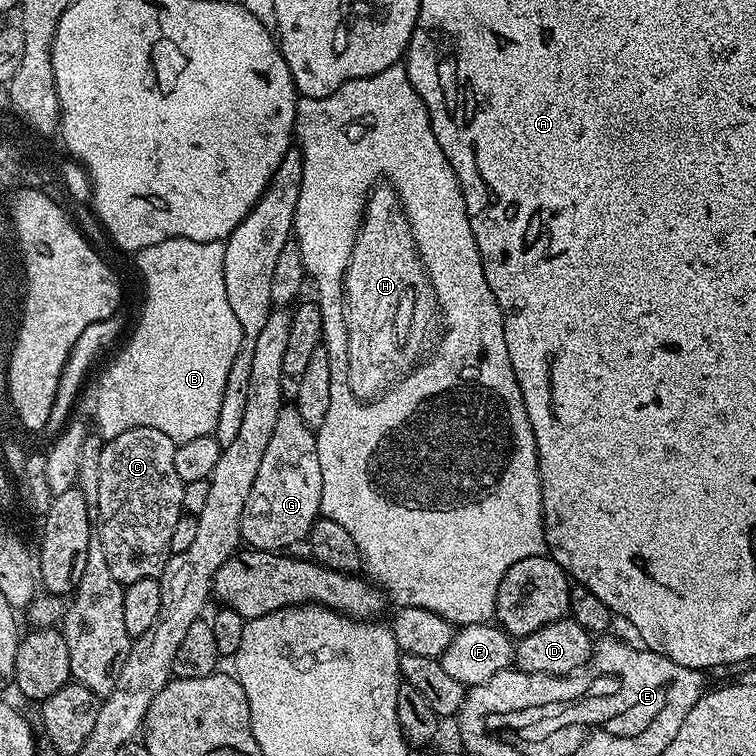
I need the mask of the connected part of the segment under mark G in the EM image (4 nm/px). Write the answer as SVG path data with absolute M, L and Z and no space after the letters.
M294 406L281 407L274 434L262 462L254 486L246 498L240 519L240 538L249 549L257 552L283 553L291 544L307 541L312 523L321 515L322 466L318 466L316 433L298 414Z

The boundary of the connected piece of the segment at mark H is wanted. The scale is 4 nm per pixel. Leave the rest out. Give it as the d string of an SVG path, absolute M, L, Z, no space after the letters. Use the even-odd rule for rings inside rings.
M373 187L367 193L366 203L362 213L362 219L359 221L360 229L355 229L354 239L351 241L351 252L348 258L348 268L344 271L344 315L342 322L346 326L346 358L348 359L348 384L352 388L353 394L357 400L371 402L378 396L384 395L392 385L403 380L413 368L416 367L421 359L420 351L424 348L424 339L428 336L428 331L432 328L432 323L437 323L438 309L436 307L436 296L432 292L432 283L428 281L428 275L424 272L424 261L420 258L418 245L412 237L412 221L406 218L404 213L404 205L401 197L397 196L395 187L388 188ZM412 292L416 292L416 296L420 300L416 300L412 304Z

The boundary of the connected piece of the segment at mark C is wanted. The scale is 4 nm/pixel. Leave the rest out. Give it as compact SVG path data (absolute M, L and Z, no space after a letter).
M131 428L122 434L118 434L112 440L107 441L100 449L100 465L98 466L98 498L94 505L95 511L100 511L100 520L98 516L98 539L102 542L102 550L106 554L106 566L110 566L110 571L114 573L114 578L125 586L138 582L142 578L156 578L164 571L164 566L168 562L170 555L170 534L174 534L174 526L182 514L180 508L184 504L184 492L186 486L178 478L178 472L174 470L174 450L177 443L171 440L162 430L153 428Z

